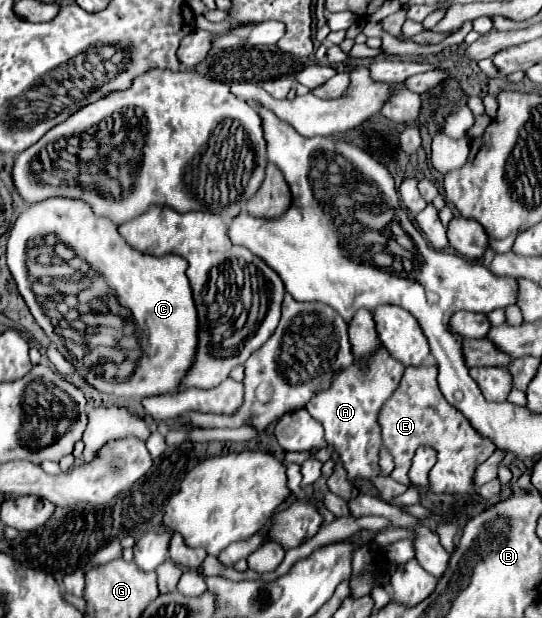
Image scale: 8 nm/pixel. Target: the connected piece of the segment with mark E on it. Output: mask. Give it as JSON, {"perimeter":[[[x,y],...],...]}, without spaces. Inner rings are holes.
{"perimeter":[[[432,354],[419,367],[407,367],[401,384],[379,412],[383,446],[395,458],[391,478],[407,486],[407,472],[415,450],[419,446],[431,446],[437,450],[437,464],[428,477],[428,489],[437,494],[473,494],[473,474],[495,452],[495,446],[491,440],[481,438],[457,408],[447,404],[439,392],[437,376],[438,367]]]}

